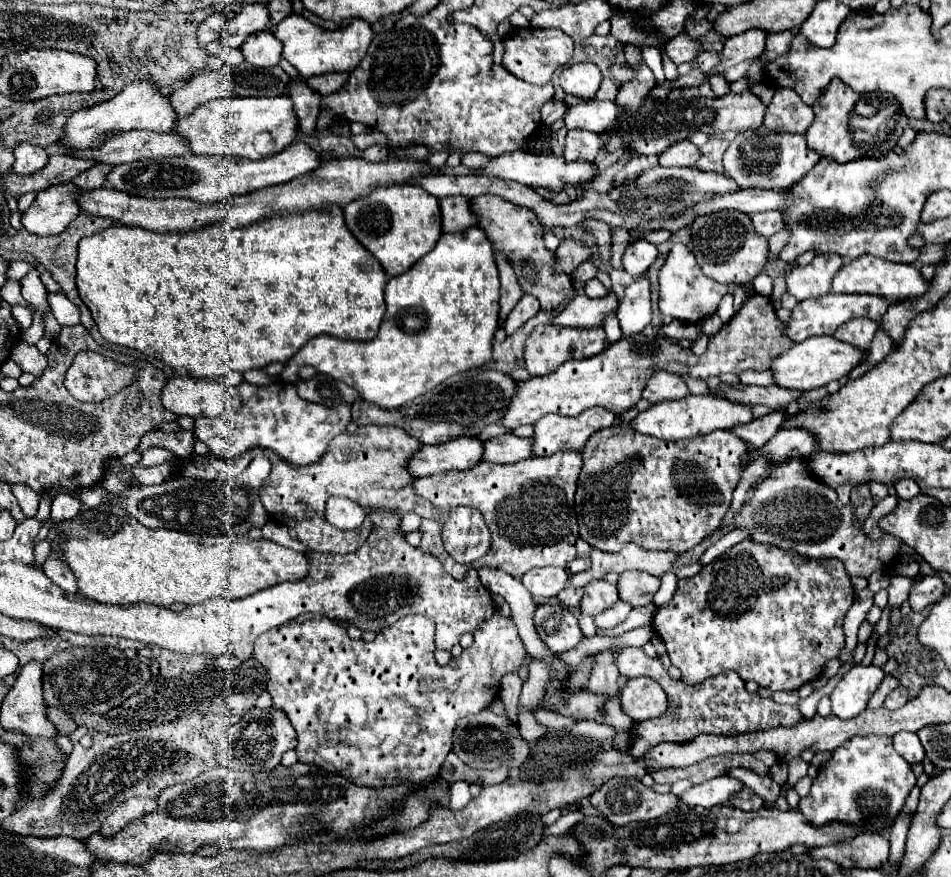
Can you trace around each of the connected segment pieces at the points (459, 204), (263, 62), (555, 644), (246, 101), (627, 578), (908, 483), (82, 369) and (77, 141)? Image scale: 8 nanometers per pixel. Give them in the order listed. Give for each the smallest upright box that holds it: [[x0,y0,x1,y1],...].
[[440,196,478,232],[242,30,282,68],[534,602,582,652],[176,94,300,160],[618,572,660,606],[894,478,920,500],[66,352,136,402],[58,82,176,148]]

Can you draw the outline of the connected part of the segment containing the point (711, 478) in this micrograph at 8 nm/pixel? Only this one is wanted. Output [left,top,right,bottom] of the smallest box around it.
[576,422,750,554]

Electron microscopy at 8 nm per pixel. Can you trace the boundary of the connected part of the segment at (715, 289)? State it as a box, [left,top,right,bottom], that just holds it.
[660,244,728,322]

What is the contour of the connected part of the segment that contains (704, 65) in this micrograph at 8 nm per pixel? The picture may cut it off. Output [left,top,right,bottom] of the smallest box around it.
[698,52,720,74]

